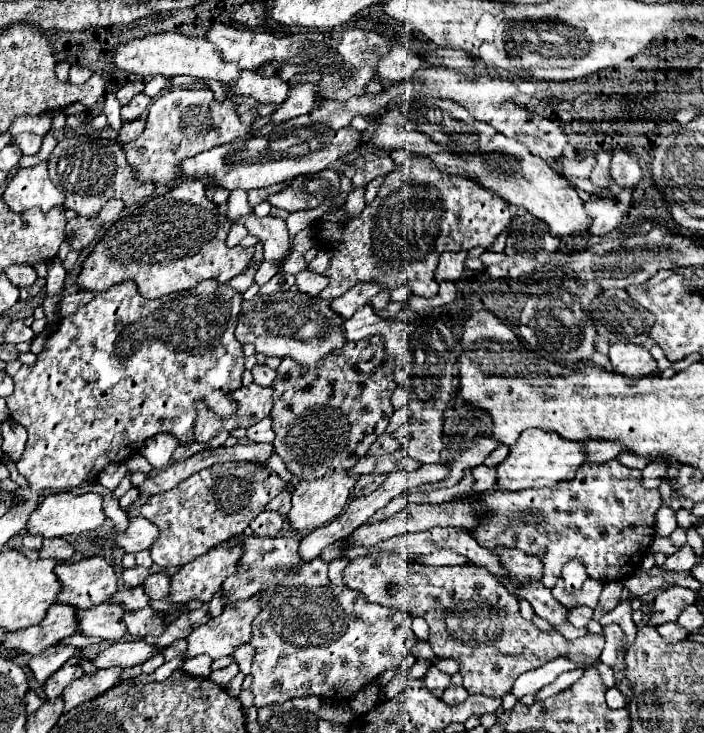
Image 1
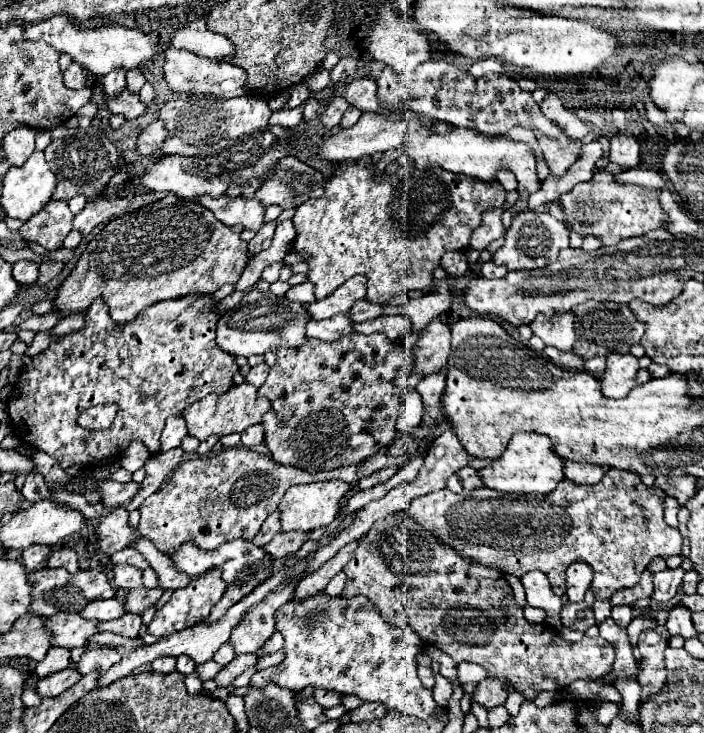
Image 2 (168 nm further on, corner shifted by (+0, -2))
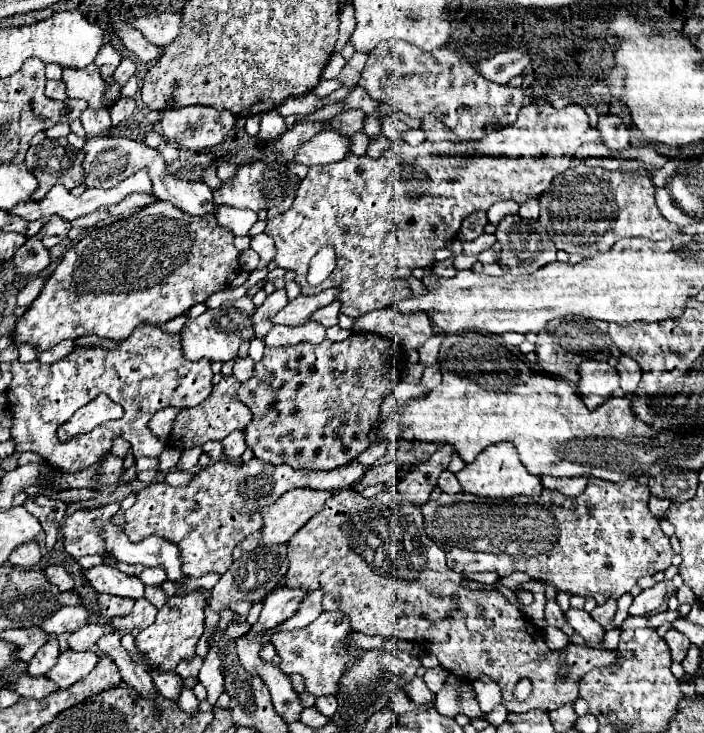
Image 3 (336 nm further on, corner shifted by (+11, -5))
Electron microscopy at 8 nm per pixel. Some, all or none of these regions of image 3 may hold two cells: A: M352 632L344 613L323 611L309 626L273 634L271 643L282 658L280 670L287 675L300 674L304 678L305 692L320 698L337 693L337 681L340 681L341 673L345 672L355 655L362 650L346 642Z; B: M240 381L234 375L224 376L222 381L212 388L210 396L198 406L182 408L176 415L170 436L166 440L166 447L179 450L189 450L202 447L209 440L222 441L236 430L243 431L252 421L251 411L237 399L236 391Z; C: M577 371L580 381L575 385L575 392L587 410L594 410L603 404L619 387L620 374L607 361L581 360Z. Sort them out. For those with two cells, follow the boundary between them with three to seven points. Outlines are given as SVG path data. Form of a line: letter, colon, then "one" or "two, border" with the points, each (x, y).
A: one
B: one
C: one

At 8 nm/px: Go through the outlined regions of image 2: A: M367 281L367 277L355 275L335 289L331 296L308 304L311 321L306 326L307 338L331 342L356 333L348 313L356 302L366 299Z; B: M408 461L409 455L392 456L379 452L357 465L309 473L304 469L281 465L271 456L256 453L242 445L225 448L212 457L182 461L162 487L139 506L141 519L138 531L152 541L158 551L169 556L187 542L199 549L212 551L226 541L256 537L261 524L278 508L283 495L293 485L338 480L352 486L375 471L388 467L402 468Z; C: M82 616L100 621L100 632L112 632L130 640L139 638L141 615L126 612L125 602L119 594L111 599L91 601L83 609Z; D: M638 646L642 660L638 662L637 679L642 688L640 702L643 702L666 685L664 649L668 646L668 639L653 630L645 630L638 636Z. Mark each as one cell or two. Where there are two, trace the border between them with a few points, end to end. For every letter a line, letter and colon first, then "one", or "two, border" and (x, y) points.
A: two, border (347, 314), (340, 313), (330, 318), (319, 320), (311, 318)
B: one
C: two, border (126, 612), (117, 618), (100, 622)
D: one

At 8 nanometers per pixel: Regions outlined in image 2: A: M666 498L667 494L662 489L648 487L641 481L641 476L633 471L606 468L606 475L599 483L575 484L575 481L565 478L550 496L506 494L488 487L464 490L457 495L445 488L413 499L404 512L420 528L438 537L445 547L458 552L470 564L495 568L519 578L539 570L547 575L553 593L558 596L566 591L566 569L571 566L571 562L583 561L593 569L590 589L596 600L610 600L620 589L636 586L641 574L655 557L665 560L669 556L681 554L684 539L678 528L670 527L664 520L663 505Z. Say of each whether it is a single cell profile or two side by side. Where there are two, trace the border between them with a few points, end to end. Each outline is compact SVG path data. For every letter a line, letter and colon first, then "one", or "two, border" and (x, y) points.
A: one

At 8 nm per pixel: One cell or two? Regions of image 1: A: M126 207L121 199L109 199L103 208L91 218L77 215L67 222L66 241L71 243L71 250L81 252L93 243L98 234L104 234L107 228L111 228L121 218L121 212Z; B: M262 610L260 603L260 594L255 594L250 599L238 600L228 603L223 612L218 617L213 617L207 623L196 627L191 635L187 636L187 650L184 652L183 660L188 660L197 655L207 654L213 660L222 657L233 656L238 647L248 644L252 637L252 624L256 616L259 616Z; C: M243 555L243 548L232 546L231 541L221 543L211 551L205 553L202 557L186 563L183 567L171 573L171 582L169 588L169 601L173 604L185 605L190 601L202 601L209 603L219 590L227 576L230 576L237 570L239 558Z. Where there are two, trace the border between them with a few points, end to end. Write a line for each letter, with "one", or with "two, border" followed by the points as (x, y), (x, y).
A: one
B: one
C: one

